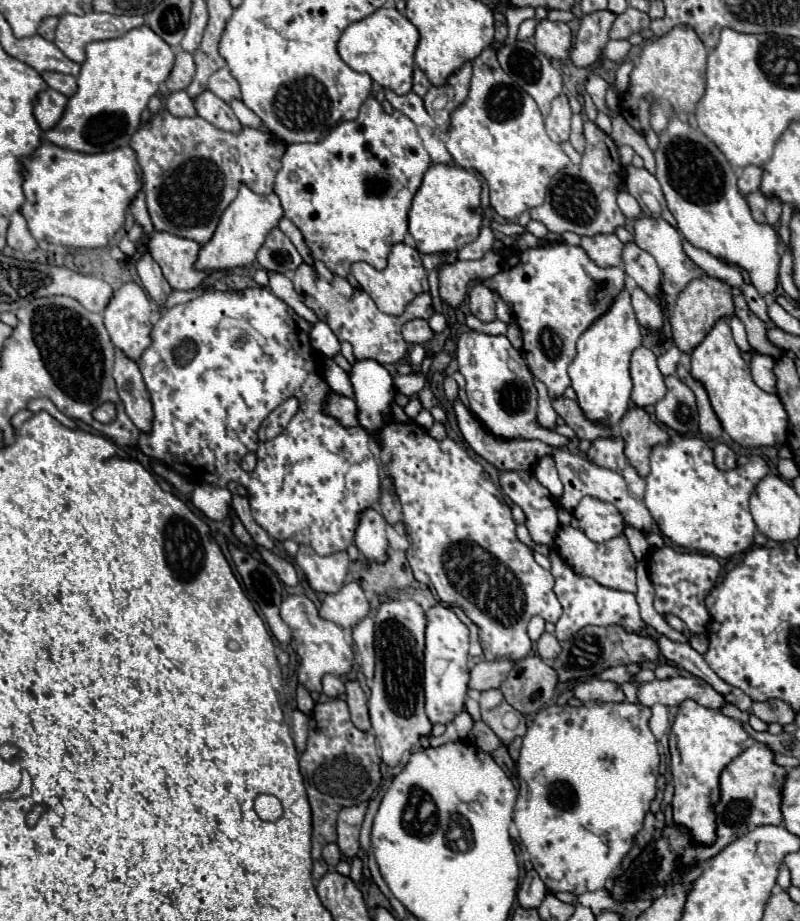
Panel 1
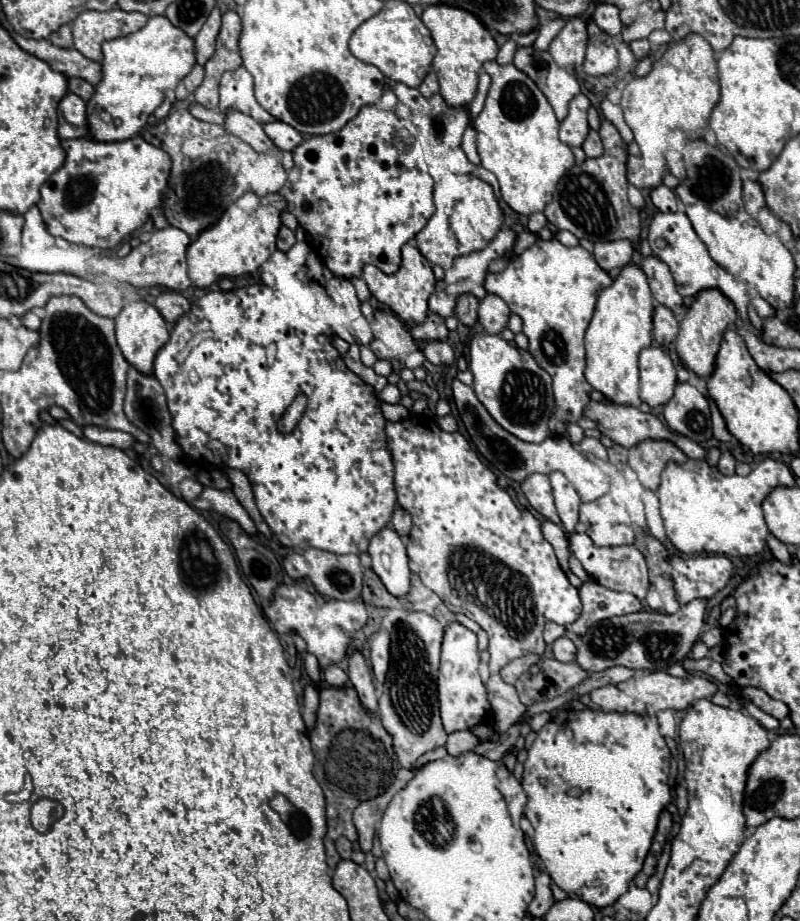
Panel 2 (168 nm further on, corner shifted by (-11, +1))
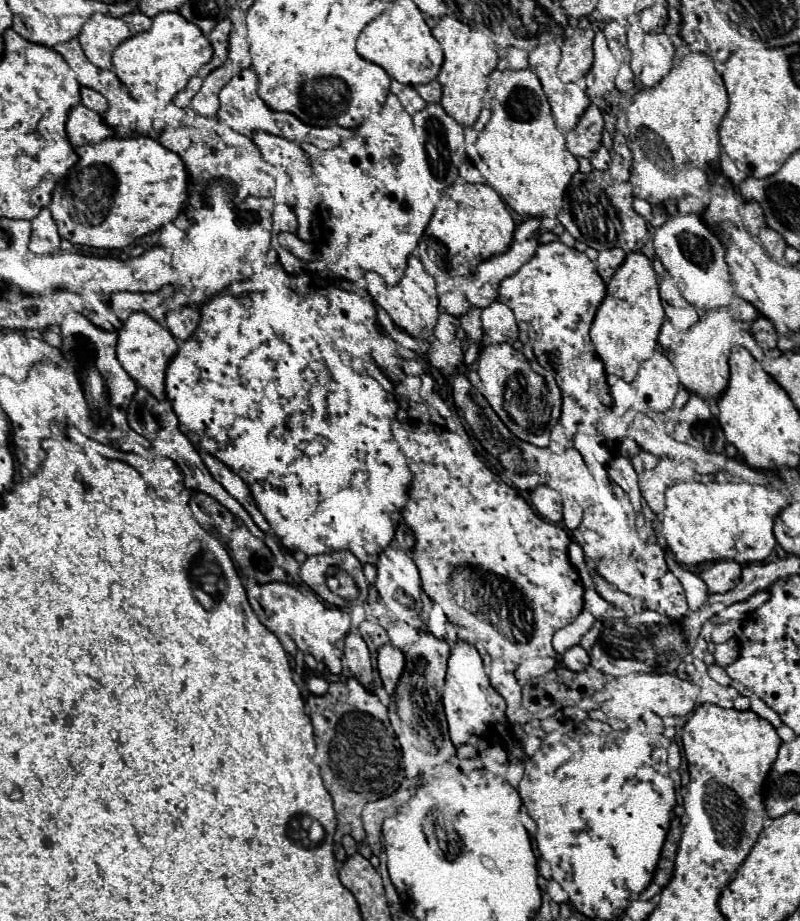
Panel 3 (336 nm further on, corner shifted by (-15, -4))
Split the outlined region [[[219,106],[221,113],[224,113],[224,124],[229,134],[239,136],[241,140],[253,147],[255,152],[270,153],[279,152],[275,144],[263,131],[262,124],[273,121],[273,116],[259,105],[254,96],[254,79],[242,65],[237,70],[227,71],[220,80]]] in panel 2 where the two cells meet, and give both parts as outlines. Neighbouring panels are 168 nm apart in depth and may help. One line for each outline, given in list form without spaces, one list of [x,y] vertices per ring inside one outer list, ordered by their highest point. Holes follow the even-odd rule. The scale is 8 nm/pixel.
[[[242,65],[237,70],[227,71],[220,80],[219,106],[221,113],[229,109],[239,110],[252,116],[259,124],[273,121],[273,116],[259,105],[254,96],[254,79]]]
[[[229,109],[224,113],[224,124],[229,134],[234,134],[239,136],[241,140],[245,140],[245,143],[252,146],[255,152],[279,152],[266,132],[263,131],[262,124],[256,122],[252,116],[243,114],[239,110]]]

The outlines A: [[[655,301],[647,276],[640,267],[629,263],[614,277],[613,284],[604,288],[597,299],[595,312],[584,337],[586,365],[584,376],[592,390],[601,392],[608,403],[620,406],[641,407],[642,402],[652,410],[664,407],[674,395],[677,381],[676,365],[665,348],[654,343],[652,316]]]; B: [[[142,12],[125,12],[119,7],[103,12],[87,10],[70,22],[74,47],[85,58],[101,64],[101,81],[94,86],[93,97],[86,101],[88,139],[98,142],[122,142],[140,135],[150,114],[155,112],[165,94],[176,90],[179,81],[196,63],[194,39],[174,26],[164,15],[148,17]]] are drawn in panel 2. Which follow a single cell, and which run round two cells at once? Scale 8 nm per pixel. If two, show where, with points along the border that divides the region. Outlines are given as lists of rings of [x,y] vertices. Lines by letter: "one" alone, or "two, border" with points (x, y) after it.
A: two, border (653, 343), (645, 347), (638, 354), (639, 398), (642, 401)
B: two, border (149, 17), (139, 29), (126, 35), (107, 39), (100, 46), (100, 63)

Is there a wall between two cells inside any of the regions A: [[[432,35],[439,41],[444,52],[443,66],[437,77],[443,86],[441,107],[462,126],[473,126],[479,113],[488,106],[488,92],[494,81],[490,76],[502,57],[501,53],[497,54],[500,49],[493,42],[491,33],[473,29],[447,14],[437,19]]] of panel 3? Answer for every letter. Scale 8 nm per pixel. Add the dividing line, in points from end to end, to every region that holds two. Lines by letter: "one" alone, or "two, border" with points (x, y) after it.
A: one

